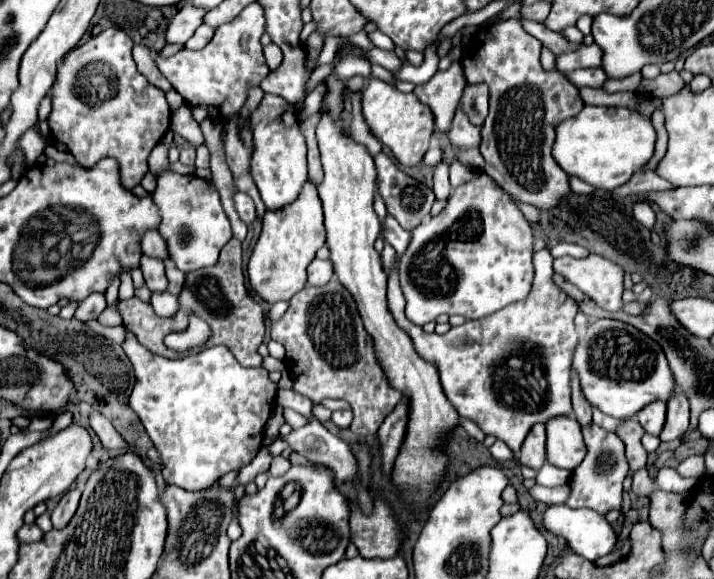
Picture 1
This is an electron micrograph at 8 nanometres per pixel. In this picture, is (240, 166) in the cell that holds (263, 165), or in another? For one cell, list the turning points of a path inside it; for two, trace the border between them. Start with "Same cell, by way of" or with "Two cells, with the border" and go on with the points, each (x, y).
Two cells, with the border (254, 147), (255, 153), (253, 158), (251, 158), (252, 176), (253, 180), (256, 182), (256, 185), (258, 186), (262, 201), (265, 203), (267, 210)

